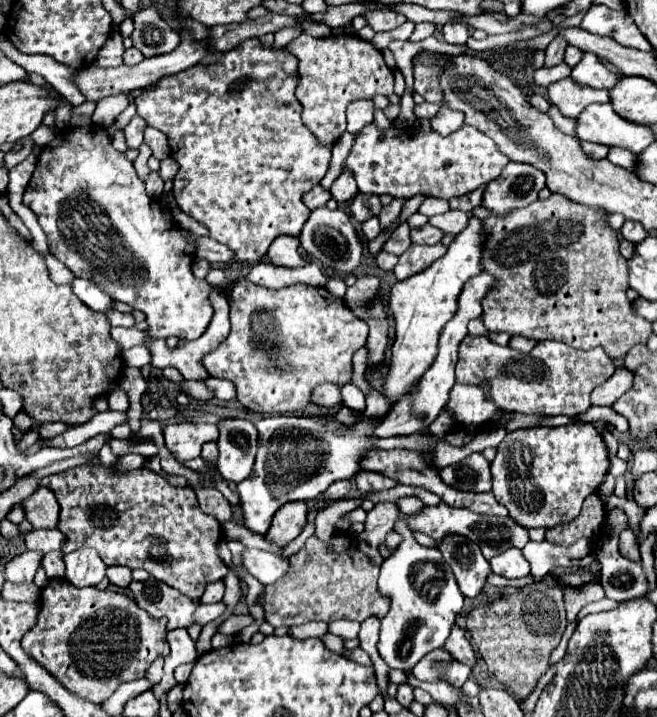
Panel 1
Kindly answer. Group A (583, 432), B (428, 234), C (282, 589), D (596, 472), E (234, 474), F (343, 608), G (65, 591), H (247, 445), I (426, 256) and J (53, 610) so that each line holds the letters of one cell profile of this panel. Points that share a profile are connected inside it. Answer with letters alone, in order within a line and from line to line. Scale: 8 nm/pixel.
A D
B
C F
E H
G J
I

